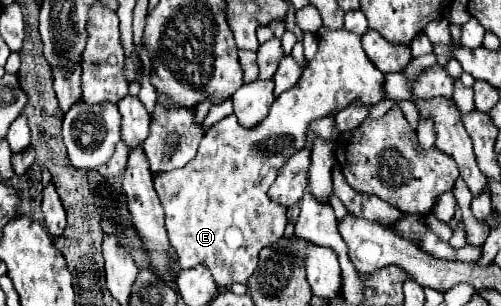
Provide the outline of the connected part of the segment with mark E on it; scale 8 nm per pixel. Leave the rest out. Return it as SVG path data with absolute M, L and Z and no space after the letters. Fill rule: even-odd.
M318 30L318 52L316 56L304 66L304 74L300 82L284 92L270 108L270 114L256 126L256 128L242 128L236 116L228 116L214 124L200 142L196 158L186 164L186 168L162 172L162 176L154 178L154 188L166 212L166 232L170 244L178 252L180 266L194 268L198 264L206 266L216 284L230 288L230 284L246 280L254 274L258 266L258 254L262 248L278 242L286 228L286 210L280 204L274 204L268 198L268 188L276 180L280 166L298 150L304 148L304 130L312 120L334 116L336 112L348 108L350 104L364 104L374 106L384 98L384 74L370 64L364 48L360 44L360 36L354 36L346 30Z

